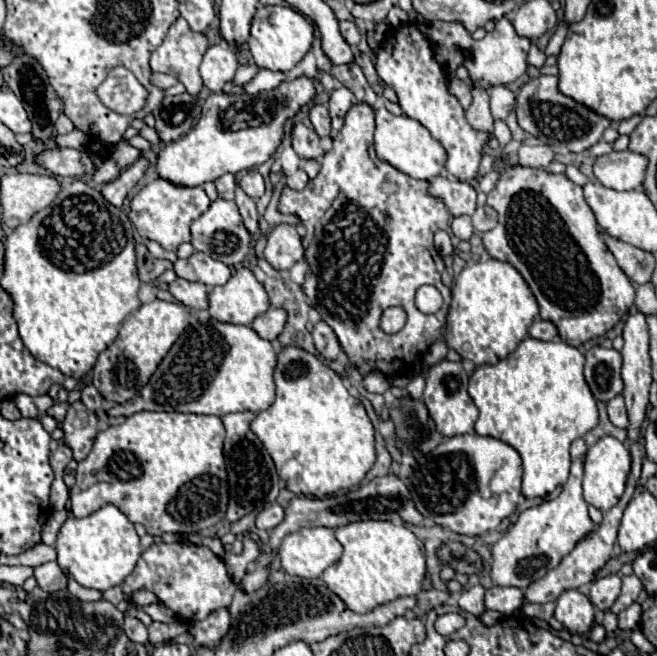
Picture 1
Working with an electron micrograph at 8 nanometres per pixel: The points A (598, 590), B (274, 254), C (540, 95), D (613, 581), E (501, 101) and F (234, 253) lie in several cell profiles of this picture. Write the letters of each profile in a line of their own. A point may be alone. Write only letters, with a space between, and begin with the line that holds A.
A D
B
C
E
F

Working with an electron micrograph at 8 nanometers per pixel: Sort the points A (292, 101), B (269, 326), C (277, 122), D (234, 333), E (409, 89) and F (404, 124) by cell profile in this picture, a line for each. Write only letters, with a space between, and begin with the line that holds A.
A C
B
D
E
F

